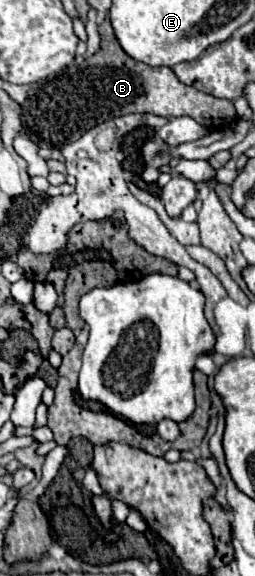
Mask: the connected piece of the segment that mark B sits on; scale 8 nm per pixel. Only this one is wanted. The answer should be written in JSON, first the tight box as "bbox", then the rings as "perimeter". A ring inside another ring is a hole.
{"bbox":[22,18,236,148],"perimeter":[[[108,18],[98,26],[98,32],[102,42],[94,56],[80,64],[72,64],[64,74],[30,88],[28,98],[22,104],[22,124],[32,142],[60,148],[68,142],[76,142],[90,128],[130,112],[148,112],[168,118],[190,116],[210,130],[228,128],[236,120],[236,110],[230,100],[220,100],[182,84],[172,68],[152,68],[130,58],[118,46]]]}

